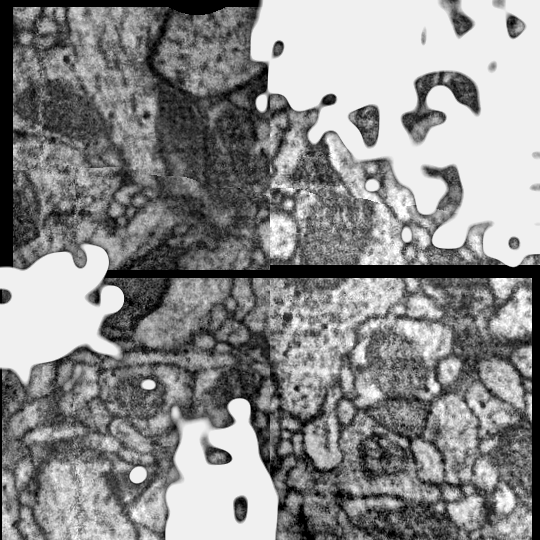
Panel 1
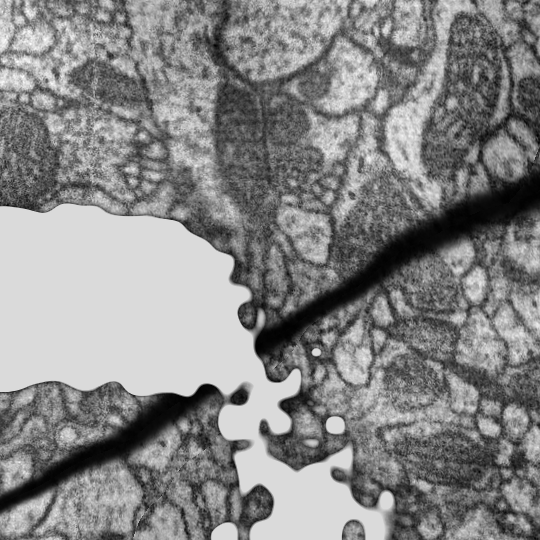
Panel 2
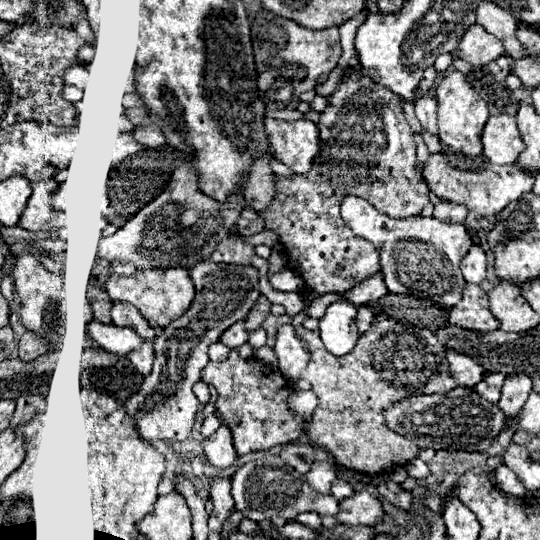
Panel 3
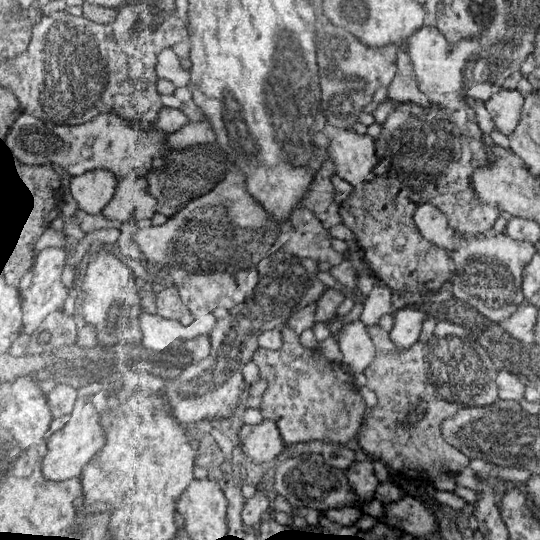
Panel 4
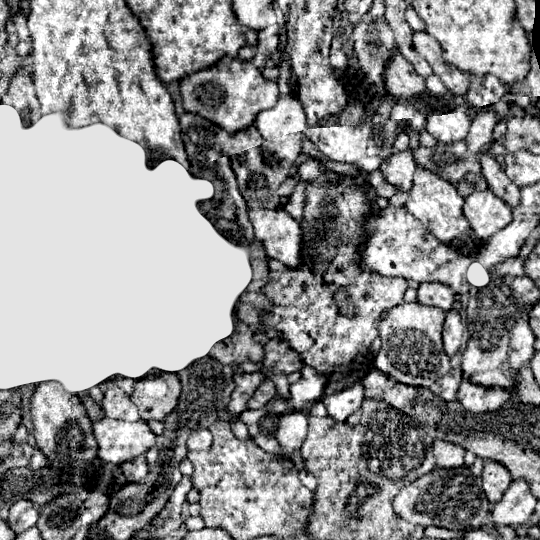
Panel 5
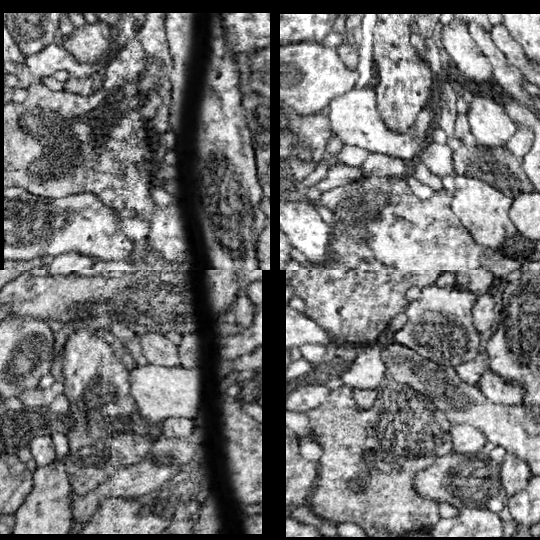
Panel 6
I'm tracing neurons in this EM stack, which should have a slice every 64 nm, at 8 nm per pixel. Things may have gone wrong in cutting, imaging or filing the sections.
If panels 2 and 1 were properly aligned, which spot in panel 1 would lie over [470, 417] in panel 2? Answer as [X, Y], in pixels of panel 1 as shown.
[439, 487]

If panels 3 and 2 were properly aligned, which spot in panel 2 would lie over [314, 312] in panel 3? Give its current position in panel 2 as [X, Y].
[331, 335]

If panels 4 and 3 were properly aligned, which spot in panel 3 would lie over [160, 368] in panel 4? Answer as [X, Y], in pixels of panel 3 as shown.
[106, 391]

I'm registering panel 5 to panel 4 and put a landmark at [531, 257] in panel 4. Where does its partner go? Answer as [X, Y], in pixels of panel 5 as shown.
[447, 320]

